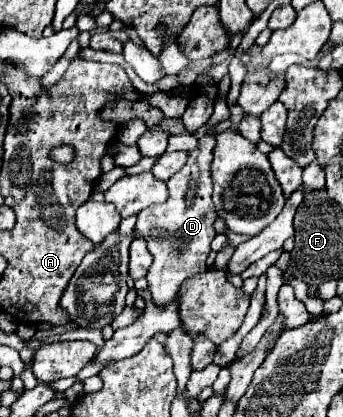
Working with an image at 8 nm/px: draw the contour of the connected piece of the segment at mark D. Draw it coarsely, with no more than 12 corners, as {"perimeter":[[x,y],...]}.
{"perimeter":[[214,126],[138,214],[146,280],[168,304],[214,240]]}

